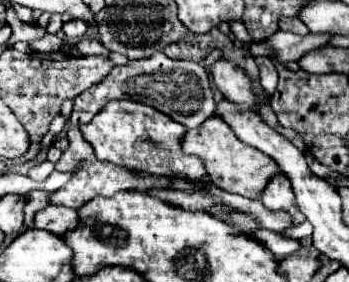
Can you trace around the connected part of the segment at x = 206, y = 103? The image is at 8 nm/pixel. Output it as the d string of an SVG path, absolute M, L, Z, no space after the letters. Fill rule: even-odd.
M151 54L151 58L141 58L141 60L129 60L125 66L115 66L107 78L103 78L99 84L91 86L83 94L73 98L73 112L69 126L79 128L111 100L133 100L141 104L149 104L155 110L165 112L171 116L175 122L183 124L185 128L197 128L201 122L205 122L209 116L215 112L215 100L213 100L213 90L209 84L209 74L203 68L203 64L191 62L191 60L173 60L165 54Z

